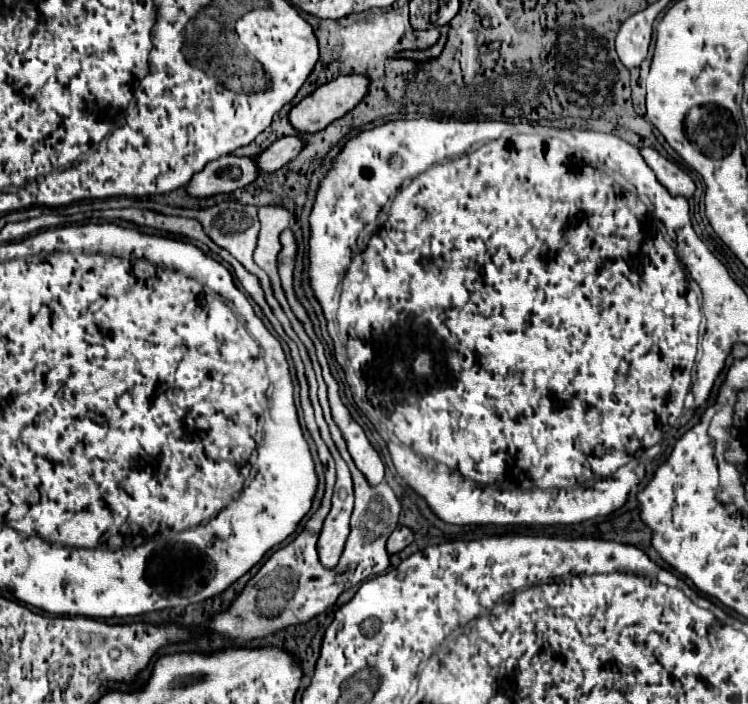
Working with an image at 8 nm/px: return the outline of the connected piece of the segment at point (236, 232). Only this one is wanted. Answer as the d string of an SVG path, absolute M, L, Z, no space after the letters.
M223 201L217 203L213 207L205 207L205 209L173 209L173 207L163 207L165 215L179 215L179 217L191 217L195 221L199 221L203 225L203 231L207 233L207 237L227 249L249 273L253 273L255 277L259 277L259 267L253 263L253 249L255 249L255 241L257 241L257 233L259 233L259 219L257 219L257 207L253 205L243 205L239 201Z

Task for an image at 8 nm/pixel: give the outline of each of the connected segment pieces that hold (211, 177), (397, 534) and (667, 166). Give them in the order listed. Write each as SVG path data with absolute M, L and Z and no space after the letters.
M227 155L207 163L203 171L195 173L191 181L185 185L187 195L191 197L213 197L219 193L231 193L249 185L259 175L255 167L255 159L251 157L235 157Z
M399 525L387 539L387 553L393 555L393 553L399 553L401 549L405 549L409 543L413 541L413 531L405 525Z
M639 147L639 153L647 161L647 165L655 171L659 183L665 185L671 195L681 195L687 199L693 197L695 183L683 169L661 157L653 147Z

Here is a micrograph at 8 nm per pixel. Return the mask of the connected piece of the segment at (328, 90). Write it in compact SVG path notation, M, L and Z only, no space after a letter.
M341 75L341 77L333 79L333 81L317 87L311 95L307 95L301 103L297 103L289 111L289 123L301 135L311 135L311 133L323 131L329 123L333 123L335 119L339 119L347 111L351 111L367 95L367 89L369 89L367 77L363 77L363 75Z

